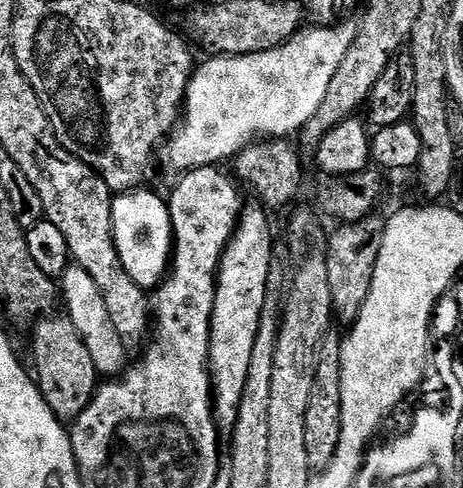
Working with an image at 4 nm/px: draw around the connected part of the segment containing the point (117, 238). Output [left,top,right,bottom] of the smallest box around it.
[111,187,173,291]

